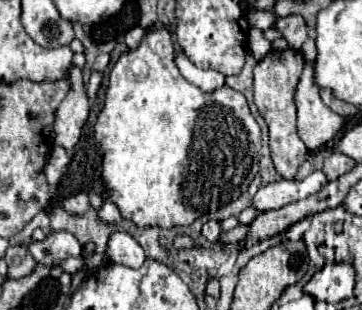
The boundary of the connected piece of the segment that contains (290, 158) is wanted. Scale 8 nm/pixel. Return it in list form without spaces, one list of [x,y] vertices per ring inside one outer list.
[[[286,48],[284,52],[268,52],[266,58],[262,58],[254,68],[254,104],[260,112],[260,116],[268,124],[270,132],[270,152],[276,172],[282,178],[294,178],[300,164],[308,158],[308,148],[296,134],[296,106],[292,102],[296,84],[300,80],[304,66],[304,58],[298,50]]]

